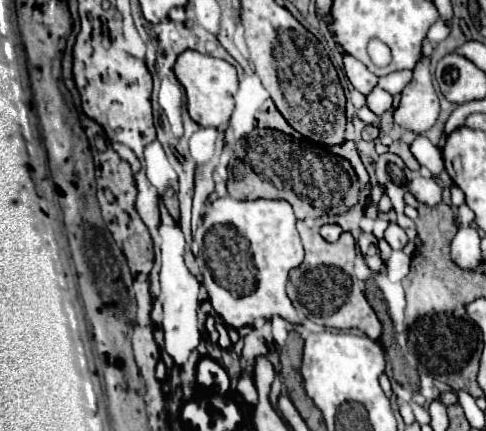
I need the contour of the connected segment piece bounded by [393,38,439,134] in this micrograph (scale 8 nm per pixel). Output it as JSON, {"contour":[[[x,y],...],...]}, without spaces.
{"contour":[[[425,38],[421,44],[421,58],[413,68],[413,80],[401,92],[401,104],[395,110],[395,124],[417,134],[429,130],[439,116],[439,98],[431,82],[431,54],[433,44]]]}

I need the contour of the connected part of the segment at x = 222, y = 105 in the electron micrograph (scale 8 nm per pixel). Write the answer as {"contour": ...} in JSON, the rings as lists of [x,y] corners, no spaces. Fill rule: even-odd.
{"contour":[[[185,50],[177,56],[175,76],[185,86],[189,116],[199,126],[217,128],[217,126],[229,122],[233,108],[235,108],[235,92],[237,92],[237,70],[233,64],[229,64],[227,60],[221,60],[221,58],[201,54],[197,50]]]}

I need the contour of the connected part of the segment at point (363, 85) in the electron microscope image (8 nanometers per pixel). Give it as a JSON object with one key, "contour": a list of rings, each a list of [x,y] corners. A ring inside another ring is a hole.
{"contour":[[[345,56],[345,72],[347,72],[347,78],[353,84],[353,88],[359,90],[361,94],[369,94],[377,86],[377,76],[371,74],[367,70],[367,66],[363,66],[363,62],[359,62],[351,56]]]}

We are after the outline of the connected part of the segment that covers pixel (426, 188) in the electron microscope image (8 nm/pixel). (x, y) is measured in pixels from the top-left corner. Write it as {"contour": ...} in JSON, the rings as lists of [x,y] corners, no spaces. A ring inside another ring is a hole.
{"contour":[[[413,178],[413,182],[409,184],[409,192],[427,206],[437,206],[441,202],[441,186],[433,178]]]}

